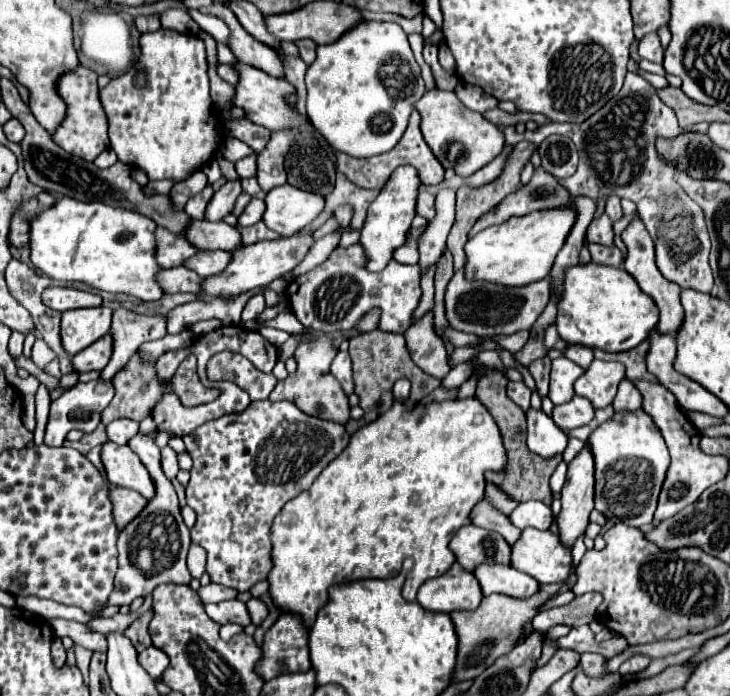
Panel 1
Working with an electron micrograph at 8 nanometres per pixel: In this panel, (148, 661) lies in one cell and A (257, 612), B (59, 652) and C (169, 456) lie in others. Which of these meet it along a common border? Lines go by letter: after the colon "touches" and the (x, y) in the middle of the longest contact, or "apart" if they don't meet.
A: apart
B: apart
C: apart

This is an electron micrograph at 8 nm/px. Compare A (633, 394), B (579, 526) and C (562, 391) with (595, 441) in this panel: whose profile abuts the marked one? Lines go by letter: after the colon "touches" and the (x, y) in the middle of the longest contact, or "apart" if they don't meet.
A: touches (628, 411)
B: touches (593, 473)
C: apart

